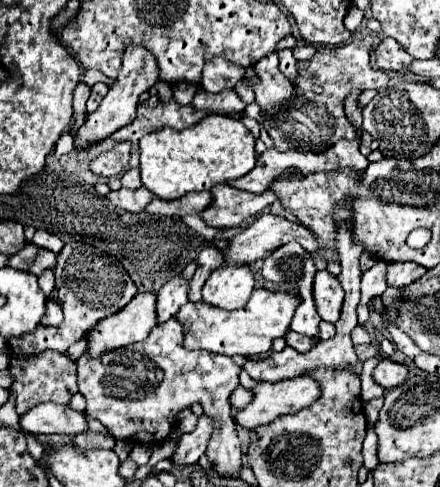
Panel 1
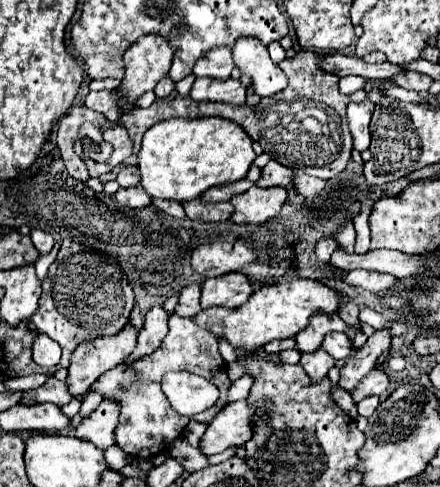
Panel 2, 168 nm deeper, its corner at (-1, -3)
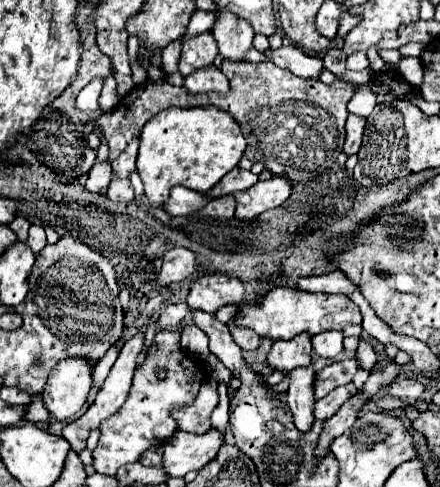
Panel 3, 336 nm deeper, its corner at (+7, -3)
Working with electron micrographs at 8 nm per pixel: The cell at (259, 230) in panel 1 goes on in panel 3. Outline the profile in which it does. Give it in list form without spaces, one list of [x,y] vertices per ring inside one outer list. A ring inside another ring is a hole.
[[[174,247],[164,255],[164,263],[158,275],[160,285],[170,285],[174,281],[184,281],[192,277],[198,269],[198,257],[188,247]]]

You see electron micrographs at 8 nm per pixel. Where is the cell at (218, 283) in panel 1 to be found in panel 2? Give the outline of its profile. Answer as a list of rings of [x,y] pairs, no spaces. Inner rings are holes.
[[[242,271],[226,273],[224,277],[206,279],[202,285],[200,305],[202,309],[224,305],[224,307],[240,307],[254,293],[248,277]]]

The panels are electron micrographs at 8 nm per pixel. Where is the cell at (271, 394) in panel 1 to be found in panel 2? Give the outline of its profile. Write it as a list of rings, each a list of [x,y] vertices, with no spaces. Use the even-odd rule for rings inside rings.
[[[246,401],[226,405],[208,425],[200,439],[200,453],[206,457],[222,453],[230,447],[242,447],[252,435],[254,411]]]

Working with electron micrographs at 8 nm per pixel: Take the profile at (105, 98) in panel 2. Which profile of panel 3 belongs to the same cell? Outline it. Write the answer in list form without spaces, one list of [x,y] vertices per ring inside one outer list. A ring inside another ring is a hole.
[[[90,81],[76,97],[76,107],[82,111],[100,111],[100,89],[102,89],[102,81]]]

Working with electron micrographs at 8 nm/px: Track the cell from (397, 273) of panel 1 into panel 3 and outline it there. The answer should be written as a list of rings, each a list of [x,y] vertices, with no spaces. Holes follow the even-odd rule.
[[[332,271],[326,275],[318,275],[318,277],[302,277],[298,281],[298,287],[302,291],[310,291],[310,293],[344,293],[344,295],[352,295],[354,291],[358,291],[358,285],[344,277],[342,271]]]

